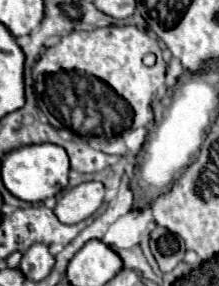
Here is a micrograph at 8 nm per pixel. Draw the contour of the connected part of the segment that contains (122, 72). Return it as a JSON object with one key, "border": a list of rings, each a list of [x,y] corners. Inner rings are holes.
{"border":[[[105,27],[93,31],[73,31],[71,35],[61,37],[61,41],[49,47],[35,65],[35,71],[41,75],[53,75],[57,71],[85,71],[89,75],[97,75],[97,79],[105,81],[117,95],[121,95],[133,109],[131,127],[145,125],[153,121],[153,107],[165,95],[165,61],[161,57],[161,49],[155,39],[147,37],[137,27]],[[147,53],[157,55],[157,63],[153,67],[143,65],[143,57]]]}

